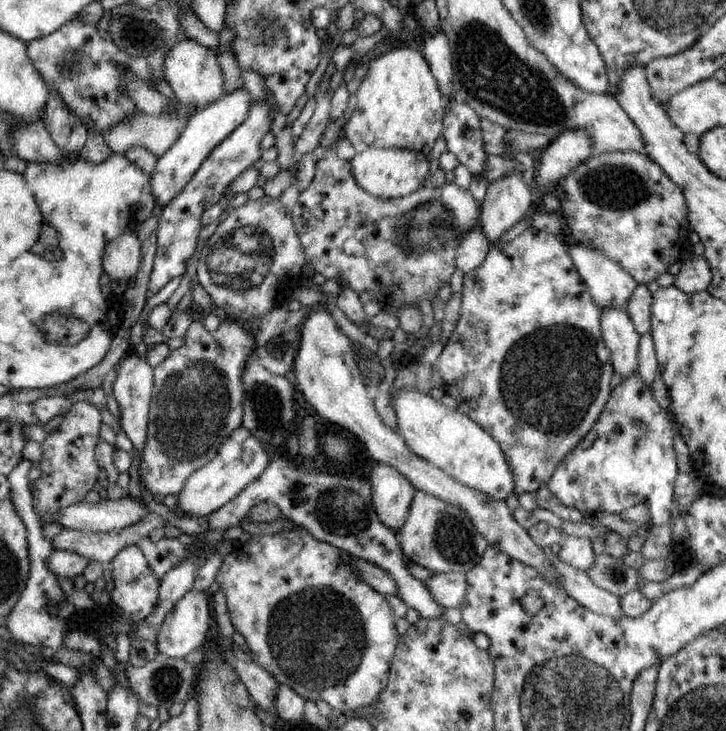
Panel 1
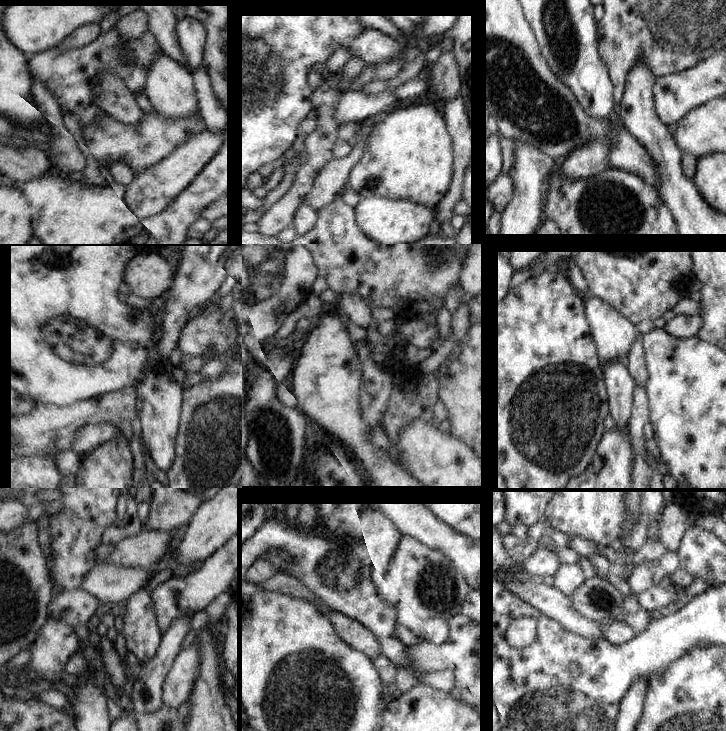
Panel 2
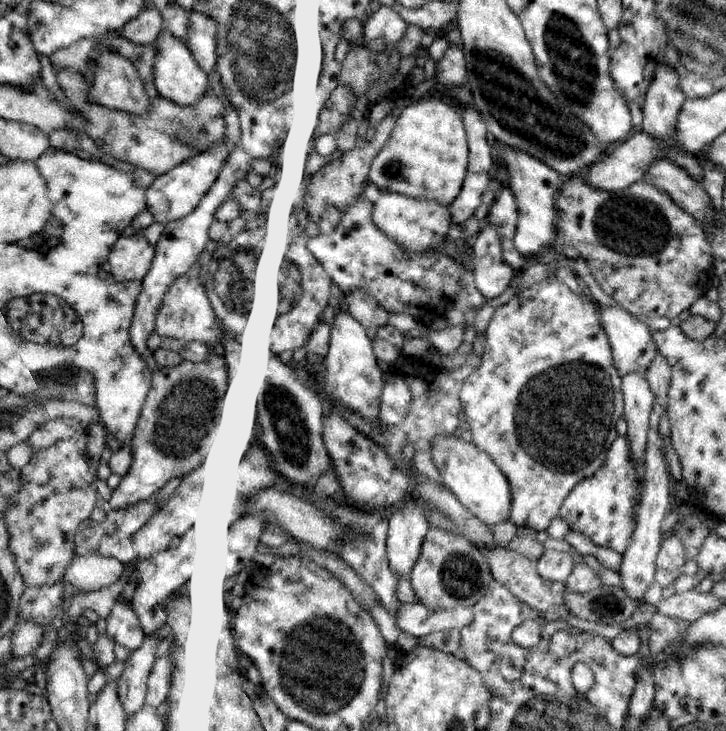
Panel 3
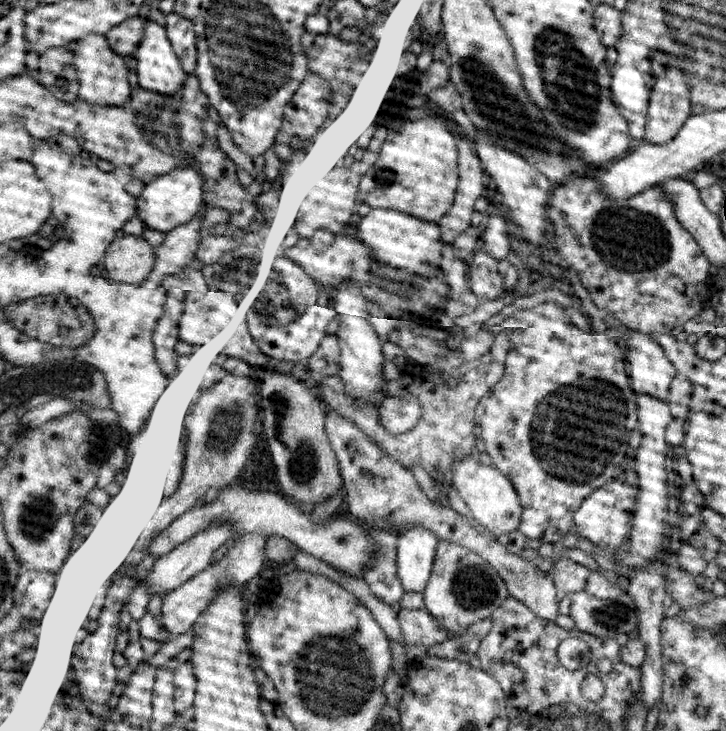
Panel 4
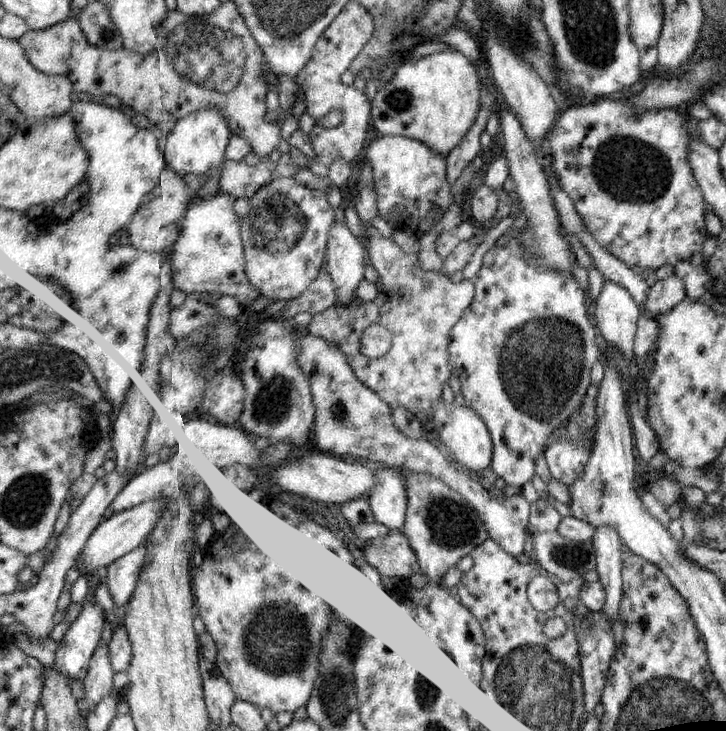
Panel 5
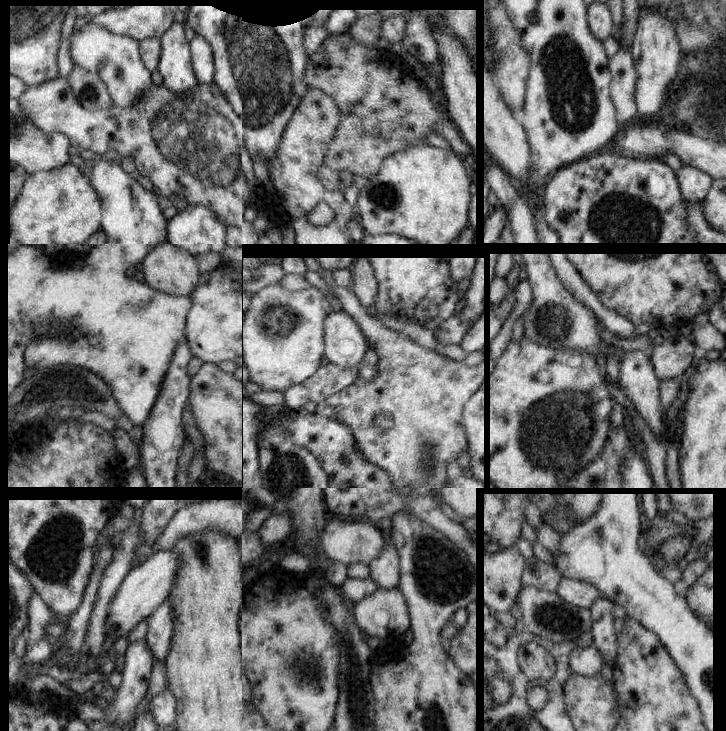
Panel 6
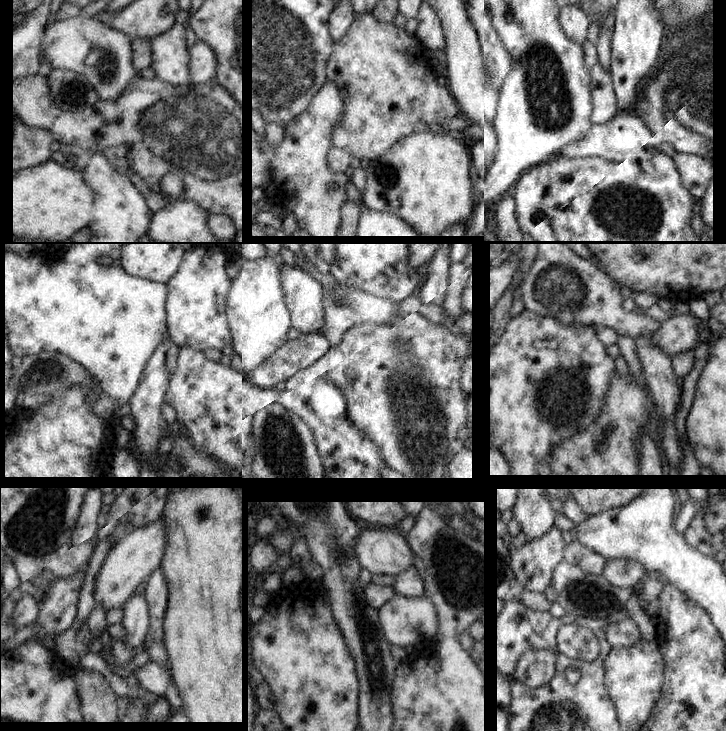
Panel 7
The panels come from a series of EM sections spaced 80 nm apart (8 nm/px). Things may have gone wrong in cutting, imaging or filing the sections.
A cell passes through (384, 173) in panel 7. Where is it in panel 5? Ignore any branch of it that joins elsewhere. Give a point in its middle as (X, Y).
(434, 101)

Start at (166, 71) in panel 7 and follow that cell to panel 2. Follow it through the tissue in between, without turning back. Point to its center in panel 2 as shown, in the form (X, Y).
(169, 86)

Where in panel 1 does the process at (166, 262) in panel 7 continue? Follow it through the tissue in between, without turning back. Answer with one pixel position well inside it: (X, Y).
(122, 257)

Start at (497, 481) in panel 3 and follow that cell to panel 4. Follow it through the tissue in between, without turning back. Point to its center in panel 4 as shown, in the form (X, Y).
(489, 495)

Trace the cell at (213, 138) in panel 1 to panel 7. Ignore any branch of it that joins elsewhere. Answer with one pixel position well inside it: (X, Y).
(185, 224)

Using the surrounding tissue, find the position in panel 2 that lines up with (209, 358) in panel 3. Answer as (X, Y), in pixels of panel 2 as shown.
(237, 378)

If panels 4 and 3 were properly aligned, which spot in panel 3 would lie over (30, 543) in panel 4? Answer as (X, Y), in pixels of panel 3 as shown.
(32, 560)

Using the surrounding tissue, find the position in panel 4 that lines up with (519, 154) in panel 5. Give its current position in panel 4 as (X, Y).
(512, 227)

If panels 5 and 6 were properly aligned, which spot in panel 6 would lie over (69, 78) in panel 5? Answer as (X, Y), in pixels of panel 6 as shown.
(66, 137)

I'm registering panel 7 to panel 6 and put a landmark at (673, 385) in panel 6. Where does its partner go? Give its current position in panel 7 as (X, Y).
(682, 355)

